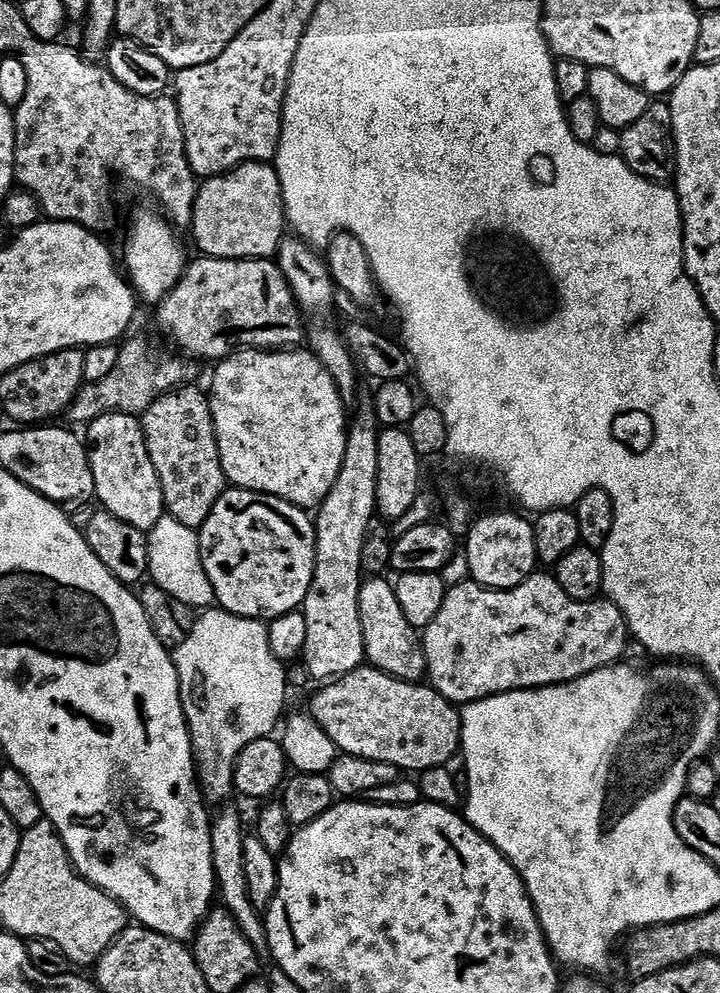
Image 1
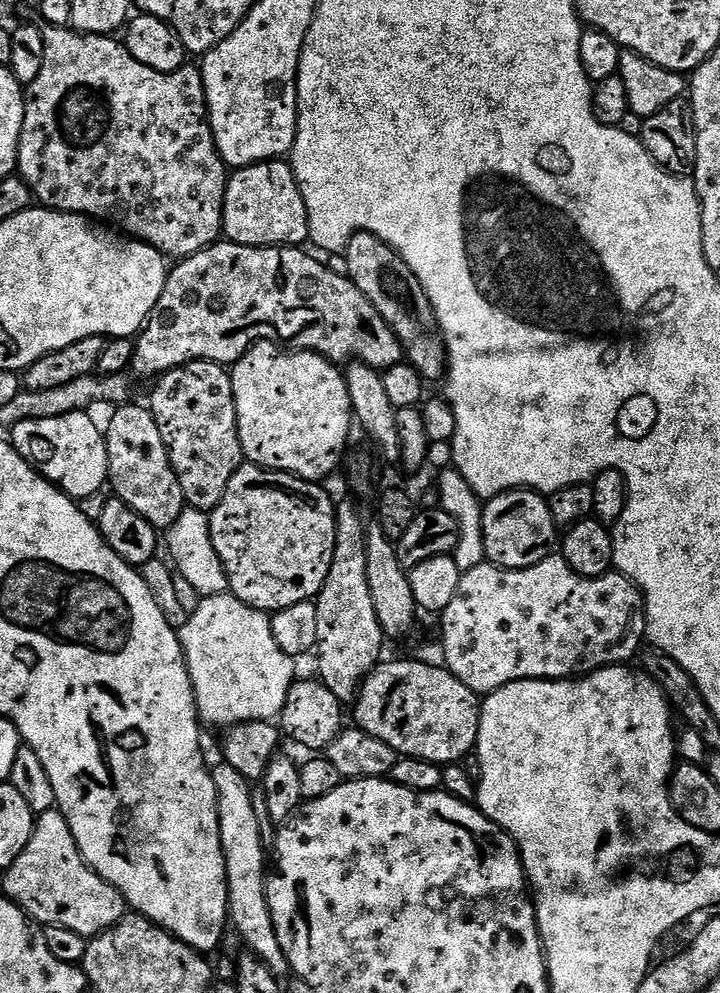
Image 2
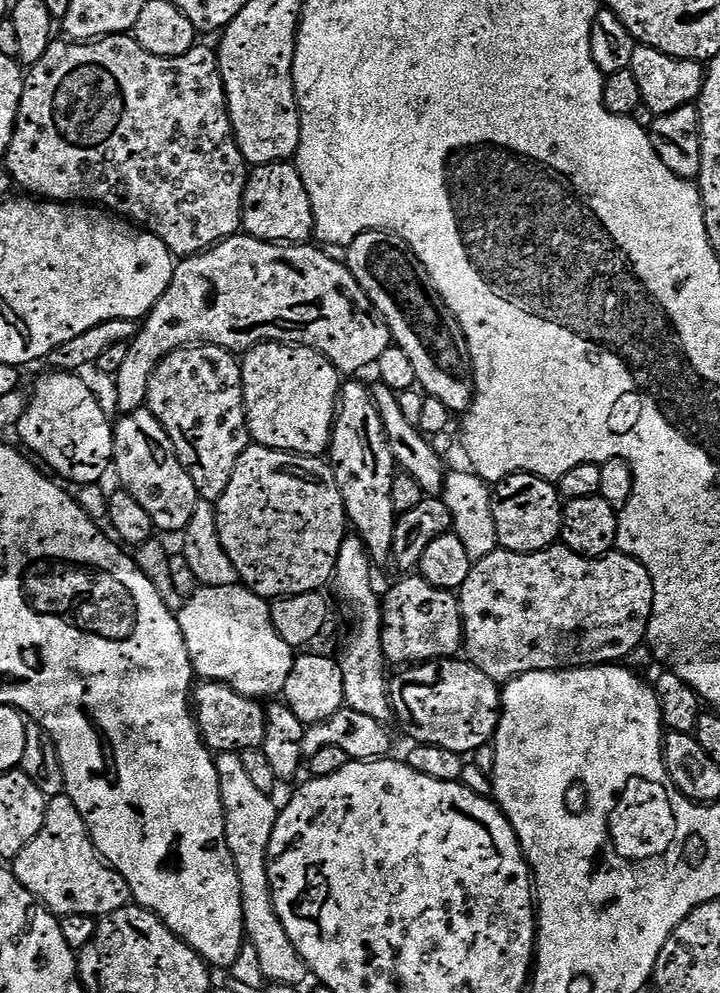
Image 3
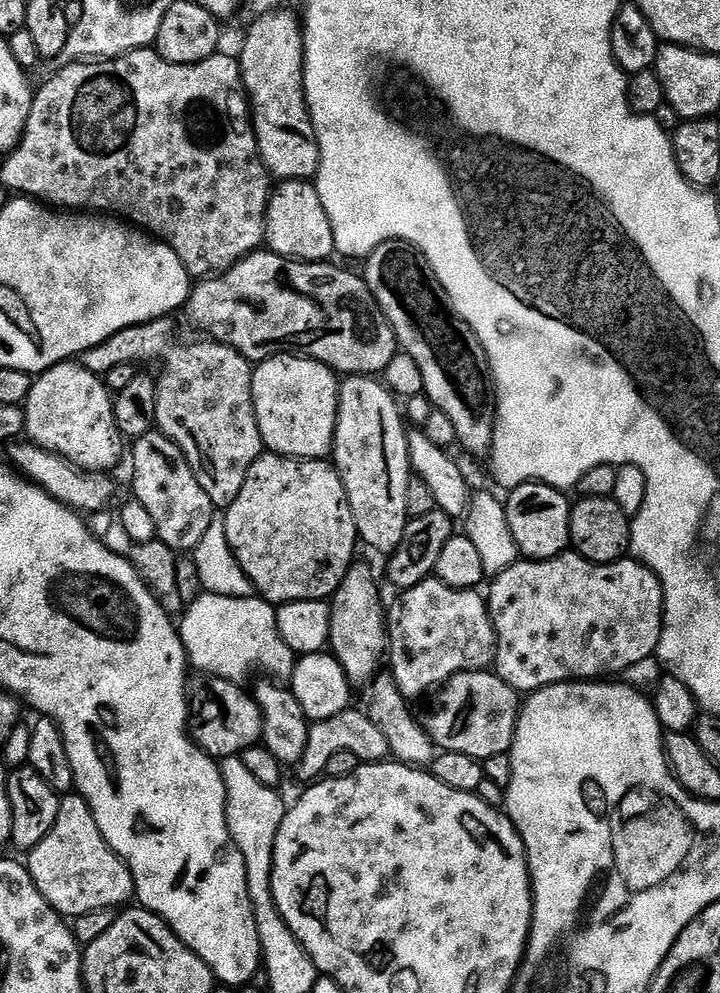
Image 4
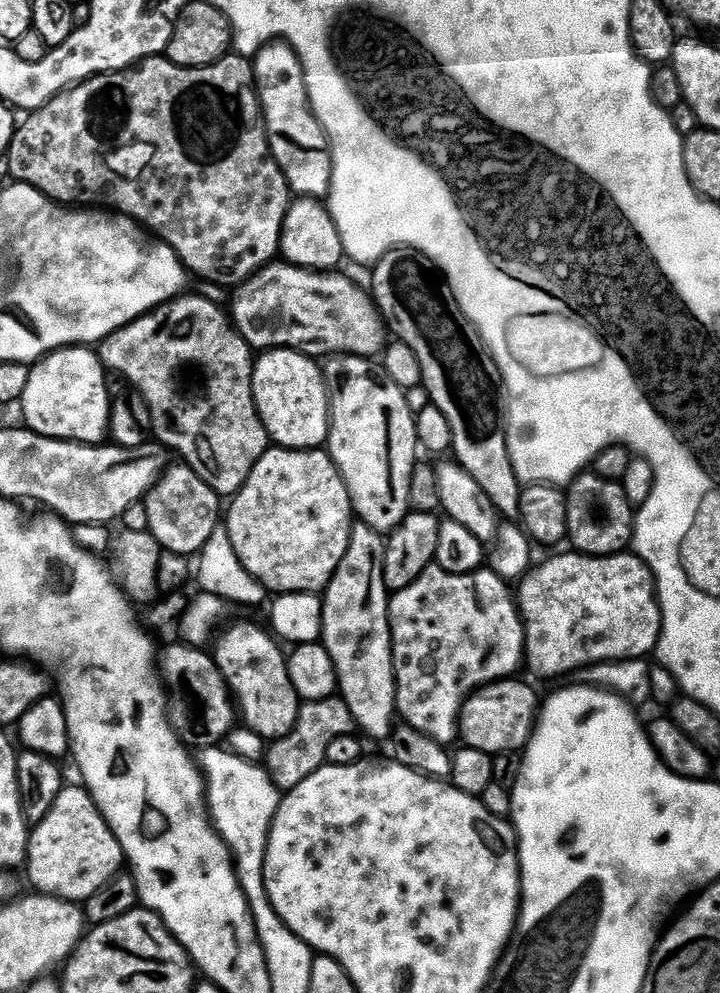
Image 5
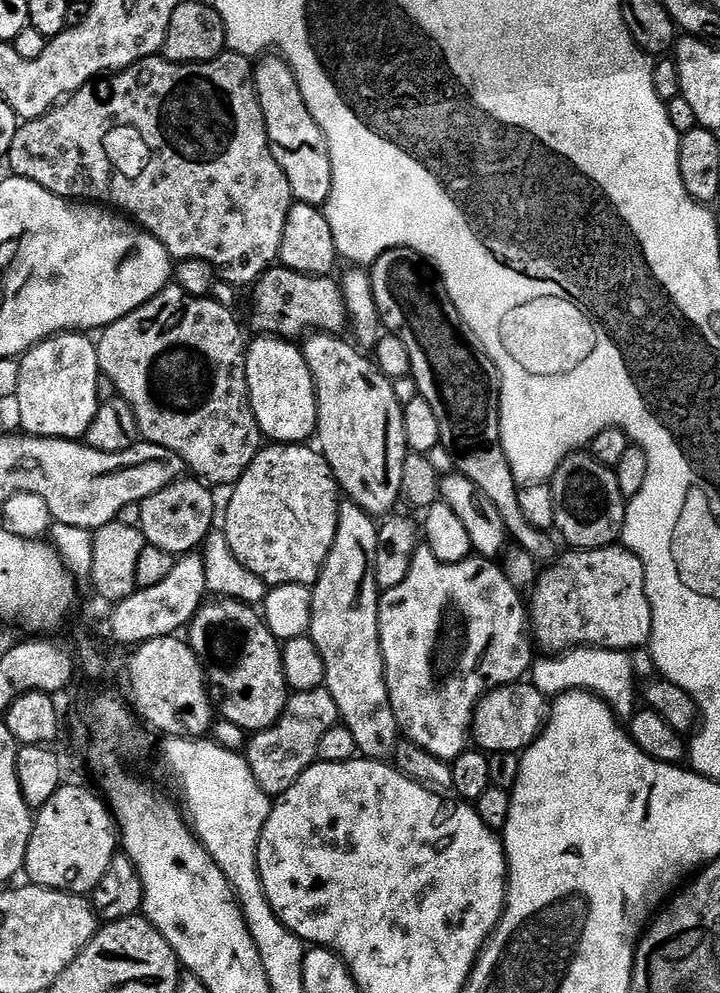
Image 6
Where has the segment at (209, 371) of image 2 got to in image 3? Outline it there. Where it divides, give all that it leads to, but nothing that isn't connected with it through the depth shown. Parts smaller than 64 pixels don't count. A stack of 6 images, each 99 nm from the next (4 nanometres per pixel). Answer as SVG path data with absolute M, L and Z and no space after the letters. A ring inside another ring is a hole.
M212 344L194 346L194 354L186 356L186 358L180 358L178 362L174 360L174 372L178 372L180 376L178 378L170 378L170 392L164 392L162 400L150 401L150 410L156 415L158 422L166 430L166 434L170 434L170 442L174 442L174 450L178 450L178 458L182 462L182 466L186 466L186 470L190 474L194 486L200 491L200 499L204 502L215 502L222 498L222 494L230 486L230 480L234 474L236 463L250 446L248 419L244 413L244 383L242 382L242 374L240 373L241 367L241 361L226 348L215 348Z

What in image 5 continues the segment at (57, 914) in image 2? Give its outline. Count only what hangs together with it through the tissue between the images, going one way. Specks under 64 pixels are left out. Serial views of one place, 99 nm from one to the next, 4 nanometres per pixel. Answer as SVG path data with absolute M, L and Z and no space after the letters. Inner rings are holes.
M83 786L61 787L58 798L54 798L54 806L50 806L50 814L46 814L46 818L42 818L42 822L31 829L28 838L26 869L28 868L28 876L36 887L33 889L46 896L55 896L58 900L71 902L89 900L91 896L98 894L98 890L102 890L102 886L113 880L125 864L124 851L118 838L114 838L108 823L93 802L92 795Z

